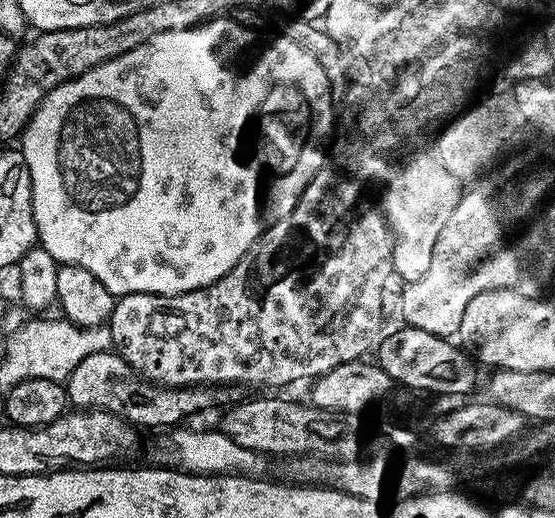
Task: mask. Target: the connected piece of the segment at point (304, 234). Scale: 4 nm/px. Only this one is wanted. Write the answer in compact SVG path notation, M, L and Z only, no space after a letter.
M324 165L319 169L316 174L308 181L308 185L304 189L304 193L296 201L296 205L292 209L292 213L288 213L288 217L278 219L276 222L271 223L265 231L262 232L261 237L250 246L247 251L242 254L240 261L236 261L236 265L232 265L232 269L228 269L228 273L224 277L217 279L210 287L201 287L195 291L189 291L188 293L180 293L179 295L149 295L148 293L132 293L131 295L121 296L115 302L114 311L110 314L110 322L108 324L110 329L110 341L113 350L117 354L122 356L125 363L130 366L134 371L137 371L139 375L148 376L150 382L157 383L163 387L197 387L199 385L247 385L251 383L254 387L282 387L285 383L294 383L297 379L306 379L305 381L313 380L319 375L323 375L326 371L332 370L333 367L338 367L342 363L352 363L363 358L362 355L366 350L375 346L376 340L379 338L378 330L382 327L382 294L386 291L386 282L392 279L394 275L394 262L392 261L392 249L394 248L394 235L390 231L390 227L386 223L386 216L382 214L381 210L377 206L374 207L366 200L363 184L359 182L357 178L351 177L341 170L335 169L333 171L330 165Z

